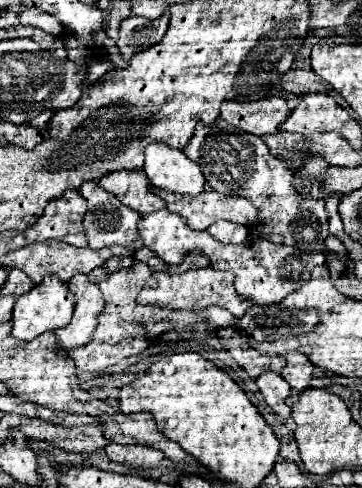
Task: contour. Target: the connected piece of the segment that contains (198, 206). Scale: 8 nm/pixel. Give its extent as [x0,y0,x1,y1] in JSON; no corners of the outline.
[160,192,258,230]

